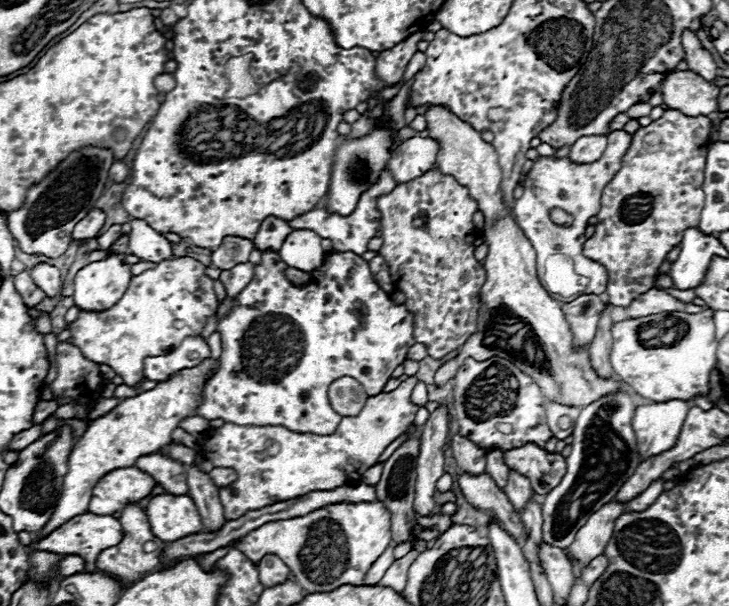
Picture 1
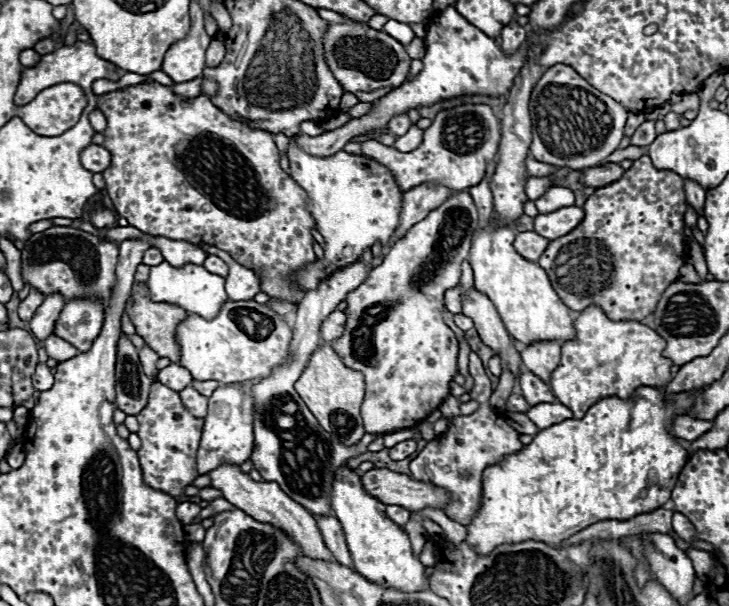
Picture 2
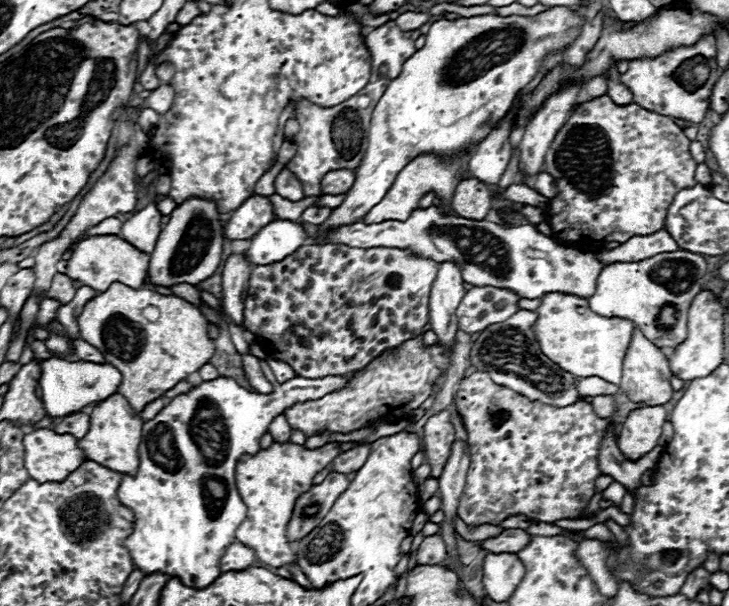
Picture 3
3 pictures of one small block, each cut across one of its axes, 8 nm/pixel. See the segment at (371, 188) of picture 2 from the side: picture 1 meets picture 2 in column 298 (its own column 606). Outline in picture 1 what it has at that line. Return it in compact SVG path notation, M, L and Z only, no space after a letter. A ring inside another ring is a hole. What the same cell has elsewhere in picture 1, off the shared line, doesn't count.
M616 130L608 134L608 146L604 154L590 162L590 164L574 164L568 156L566 158L552 158L552 156L540 156L534 160L534 166L538 170L538 192L524 192L522 198L514 202L514 220L522 234L530 240L530 244L536 250L536 264L538 264L538 274L542 276L544 272L544 262L552 254L566 254L574 264L588 264L588 270L584 276L590 278L588 284L588 294L604 294L606 284L608 284L608 272L600 262L594 262L582 254L584 242L586 242L586 226L592 216L598 214L600 210L600 200L602 200L602 190L606 184L612 180L612 176L620 170L622 156L628 152L632 144L632 134L624 130ZM560 208L566 210L568 214L574 216L574 224L570 226L558 226L550 218L550 210Z

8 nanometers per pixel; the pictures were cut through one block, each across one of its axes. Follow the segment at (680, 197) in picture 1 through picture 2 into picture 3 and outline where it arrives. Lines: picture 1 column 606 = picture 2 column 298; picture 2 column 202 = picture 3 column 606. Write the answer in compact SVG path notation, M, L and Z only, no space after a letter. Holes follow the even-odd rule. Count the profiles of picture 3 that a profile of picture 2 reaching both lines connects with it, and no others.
M608 96L576 104L568 122L558 130L546 152L546 172L554 176L558 194L550 200L548 222L562 242L578 248L600 248L606 242L624 244L632 236L648 236L664 228L668 208L680 188L696 184L696 162L690 154L690 140L672 118L640 108L638 104L618 106Z

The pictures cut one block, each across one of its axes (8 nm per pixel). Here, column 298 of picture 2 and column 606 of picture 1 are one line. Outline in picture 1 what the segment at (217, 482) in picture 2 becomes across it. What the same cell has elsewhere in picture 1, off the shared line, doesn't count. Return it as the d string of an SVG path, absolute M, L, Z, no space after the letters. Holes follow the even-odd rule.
M614 500L594 512L584 524L584 528L580 528L580 532L576 534L576 540L570 544L572 558L586 566L592 558L604 554L606 544L612 538L614 522L620 514L624 514L624 504L618 504Z

